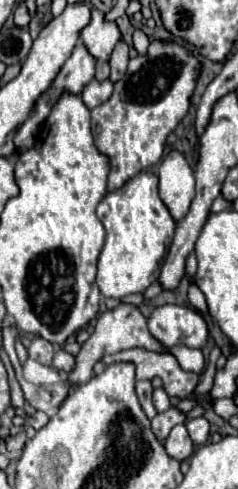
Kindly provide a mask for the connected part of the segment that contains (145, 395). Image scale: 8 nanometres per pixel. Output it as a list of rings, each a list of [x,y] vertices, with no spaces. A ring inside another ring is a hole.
[[[138,380],[136,382],[136,394],[138,394],[138,400],[140,400],[148,418],[154,418],[154,414],[156,414],[156,408],[152,406],[152,390],[154,388],[152,388],[150,380]]]

